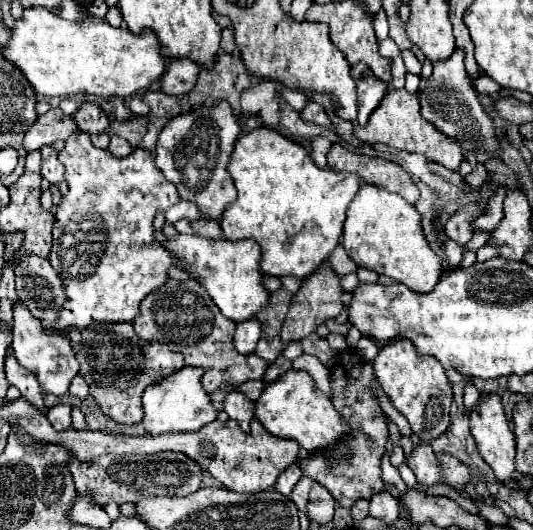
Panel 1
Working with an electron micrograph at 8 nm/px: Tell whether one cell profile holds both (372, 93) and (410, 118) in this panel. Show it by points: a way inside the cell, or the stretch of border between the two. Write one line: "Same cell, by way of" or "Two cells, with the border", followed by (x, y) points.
Two cells, with the border (356, 123), (364, 126), (368, 122), (370, 115), (379, 107), (380, 101), (387, 94), (387, 90), (390, 87)

